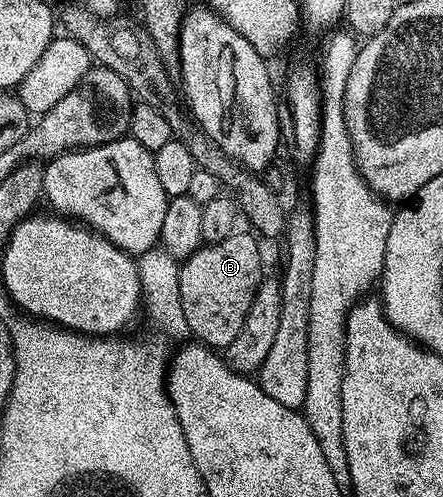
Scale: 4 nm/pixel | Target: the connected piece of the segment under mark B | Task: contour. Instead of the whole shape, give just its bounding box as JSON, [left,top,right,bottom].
[179,233,265,349]

